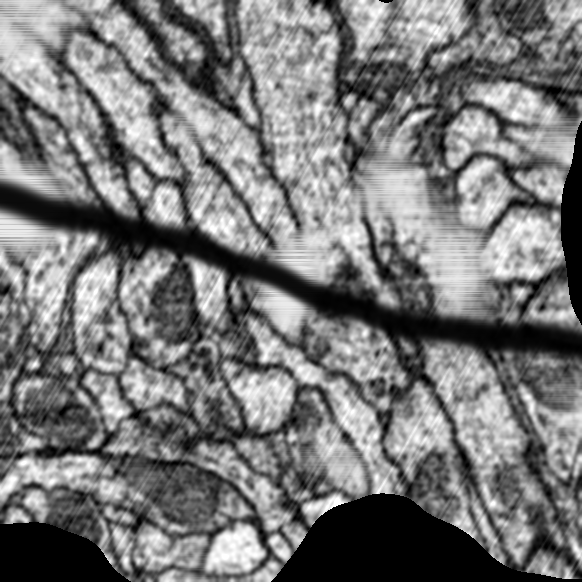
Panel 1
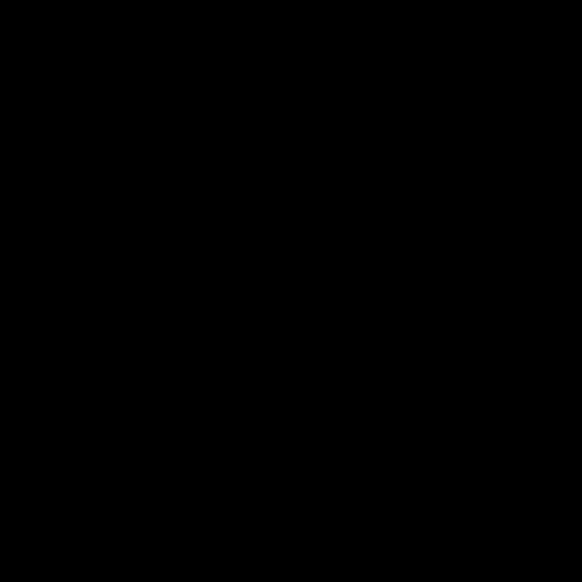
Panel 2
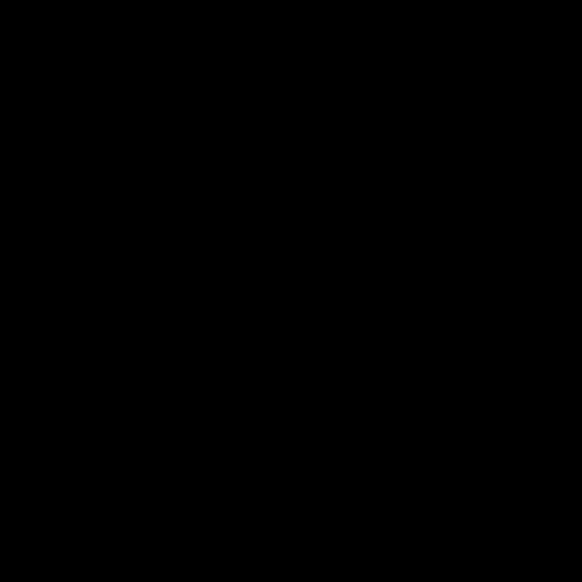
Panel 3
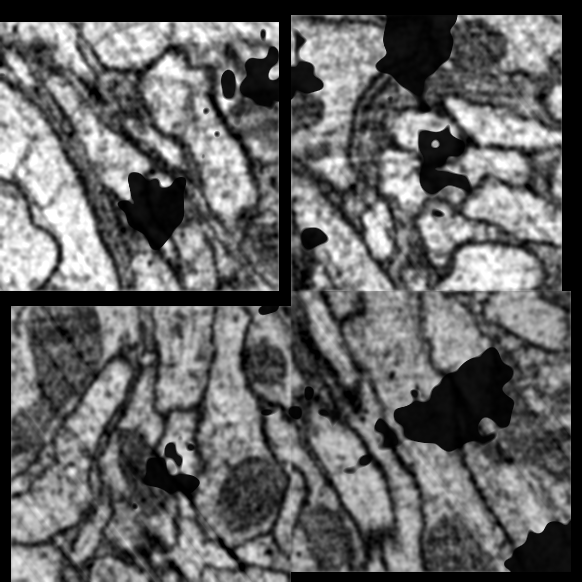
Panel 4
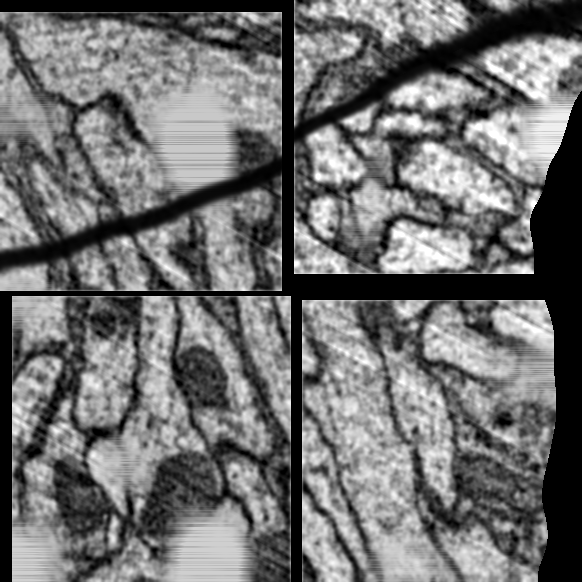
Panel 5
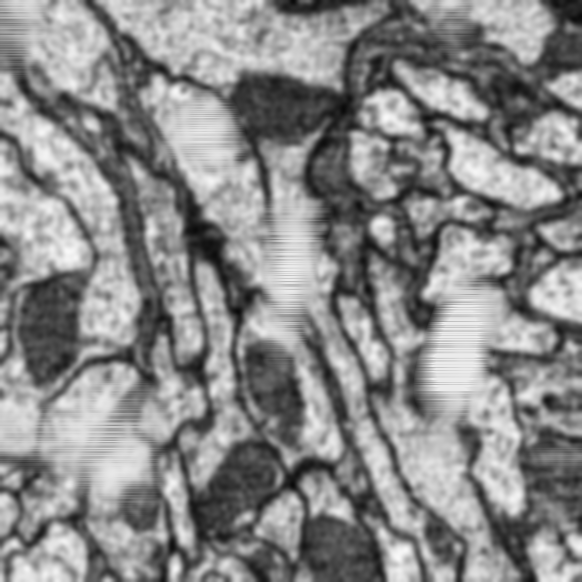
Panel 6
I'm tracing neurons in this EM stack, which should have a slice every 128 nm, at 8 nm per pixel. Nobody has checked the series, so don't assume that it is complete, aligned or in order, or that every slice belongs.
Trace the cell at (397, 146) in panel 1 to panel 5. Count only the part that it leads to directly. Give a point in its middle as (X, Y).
(323, 213)

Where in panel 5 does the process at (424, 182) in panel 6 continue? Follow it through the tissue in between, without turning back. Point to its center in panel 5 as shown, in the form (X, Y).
(379, 151)

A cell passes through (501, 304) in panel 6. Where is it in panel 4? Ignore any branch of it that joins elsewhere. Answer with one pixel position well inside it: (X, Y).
(515, 302)

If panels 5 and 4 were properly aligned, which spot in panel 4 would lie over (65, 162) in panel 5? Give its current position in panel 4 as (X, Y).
(124, 130)

